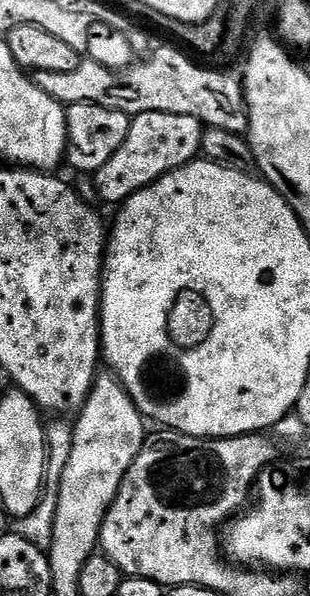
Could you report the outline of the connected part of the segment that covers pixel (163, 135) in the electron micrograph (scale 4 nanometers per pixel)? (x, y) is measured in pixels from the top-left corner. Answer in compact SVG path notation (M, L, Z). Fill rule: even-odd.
M164 111L133 114L128 139L120 143L120 151L92 175L97 200L107 201L113 207L121 206L136 191L195 160L202 152L203 132L202 122L188 115L172 115Z

